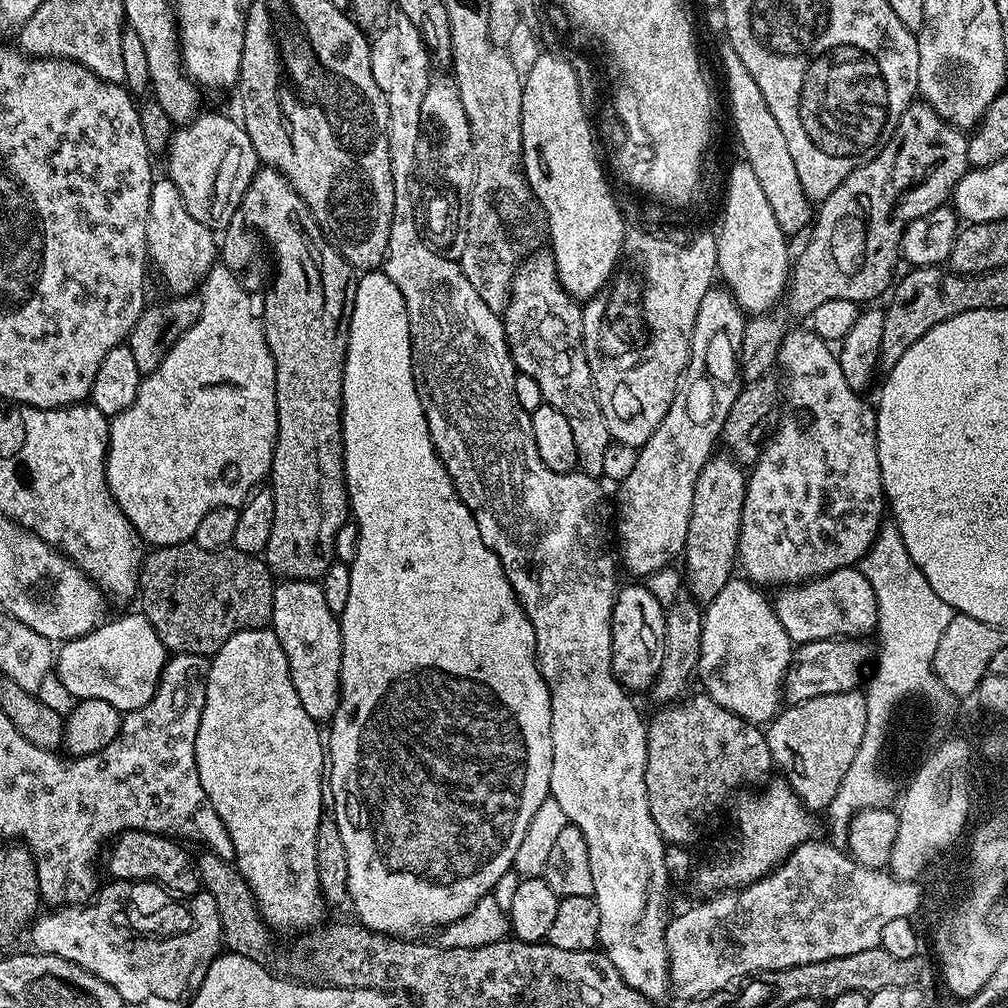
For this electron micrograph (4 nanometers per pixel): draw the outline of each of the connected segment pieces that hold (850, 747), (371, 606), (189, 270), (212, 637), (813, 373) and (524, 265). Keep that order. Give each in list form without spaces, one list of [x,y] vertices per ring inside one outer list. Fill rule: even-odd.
[[[863,691],[826,694],[810,698],[801,704],[793,704],[777,712],[766,728],[773,765],[781,768],[783,779],[788,781],[809,810],[827,809],[838,792],[838,786],[846,775],[862,738],[866,734],[866,695]],[[792,752],[800,768],[792,768]]]
[[[368,270],[356,281],[356,293],[352,303],[352,313],[348,323],[348,345],[344,359],[344,381],[342,382],[342,406],[340,407],[340,425],[342,426],[342,442],[344,443],[344,481],[348,487],[348,503],[350,516],[355,521],[357,530],[356,556],[350,563],[350,598],[346,598],[346,610],[339,613],[340,633],[342,634],[342,670],[340,671],[340,705],[331,718],[332,733],[326,736],[326,784],[330,789],[330,808],[338,826],[338,834],[342,834],[342,846],[346,846],[346,870],[348,871],[348,900],[356,911],[355,919],[372,932],[380,932],[384,936],[412,938],[423,928],[439,929],[462,918],[478,901],[491,893],[498,878],[515,865],[518,846],[522,846],[522,838],[526,838],[526,830],[538,811],[542,802],[550,799],[550,762],[552,747],[550,746],[550,690],[540,673],[540,663],[536,661],[536,639],[534,626],[524,612],[524,607],[516,599],[514,590],[502,570],[502,562],[486,542],[482,542],[482,534],[478,531],[478,522],[474,522],[474,514],[458,498],[454,490],[454,482],[436,452],[434,442],[428,433],[426,414],[422,410],[422,402],[418,398],[418,390],[414,386],[412,373],[412,343],[410,342],[410,322],[406,318],[406,306],[402,298],[402,290],[390,282],[390,278],[382,270]]]
[[[156,178],[152,182],[152,193],[150,194],[150,214],[146,218],[146,242],[148,243],[148,259],[151,267],[160,271],[160,276],[173,289],[176,294],[192,294],[197,291],[198,285],[204,276],[210,271],[212,265],[218,260],[218,240],[215,240],[213,229],[206,227],[198,218],[186,210],[182,198],[178,194],[178,186],[167,178]]]
[[[194,542],[171,544],[156,548],[145,555],[140,565],[138,601],[142,615],[158,634],[169,653],[185,652],[211,658],[234,634],[251,628],[263,628],[272,619],[272,590],[274,577],[259,555],[243,552],[231,546],[211,552]]]
[[[789,330],[784,333],[784,341],[778,353],[779,371],[784,371],[788,381],[783,381],[782,396],[796,412],[788,412],[780,420],[776,433],[767,437],[766,443],[760,449],[760,456],[756,463],[751,465],[744,485],[744,505],[742,506],[742,518],[740,519],[740,542],[738,545],[738,564],[744,567],[743,575],[757,586],[764,584],[776,584],[775,586],[791,586],[803,584],[809,580],[815,580],[818,576],[825,576],[839,568],[850,568],[859,565],[860,559],[870,550],[870,546],[880,533],[880,525],[886,520],[886,497],[884,495],[884,483],[882,482],[882,470],[878,466],[878,442],[876,441],[876,410],[870,403],[867,404],[861,393],[855,392],[842,378],[842,366],[837,353],[830,349],[829,341],[817,336],[811,330],[795,332]]]
[[[541,246],[531,252],[516,269],[512,279],[512,296],[502,313],[502,319],[517,373],[534,378],[534,382],[538,382],[538,390],[542,390],[544,403],[554,406],[554,410],[559,410],[566,422],[570,422],[570,431],[574,433],[574,443],[578,449],[579,471],[585,472],[587,476],[603,477],[602,454],[606,454],[606,446],[613,443],[613,439],[600,404],[596,401],[596,387],[592,384],[590,366],[584,353],[584,309],[562,286],[556,273],[556,263],[547,247]]]

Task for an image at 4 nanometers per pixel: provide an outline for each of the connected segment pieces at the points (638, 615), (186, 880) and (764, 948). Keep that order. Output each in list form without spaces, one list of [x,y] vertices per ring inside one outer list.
[[[632,583],[636,584],[628,584],[625,588],[623,585],[616,593],[612,611],[612,672],[625,690],[637,694],[651,689],[664,661],[666,608],[643,583]]]
[[[123,832],[121,836],[117,836],[115,840],[111,841],[110,847],[106,852],[106,860],[108,856],[109,877],[111,877],[112,880],[135,880],[137,882],[157,880],[162,887],[169,888],[169,890],[172,891],[169,893],[179,894],[184,898],[194,896],[197,892],[201,891],[202,888],[198,864],[194,856],[192,860],[191,854],[180,844],[183,843],[177,842],[175,839],[158,832]]]
[[[813,838],[797,846],[779,868],[761,880],[709,895],[681,916],[671,917],[667,938],[670,988],[681,996],[681,1001],[720,992],[754,972],[777,972],[870,950],[879,945],[882,929],[893,918],[915,917],[920,908],[919,883],[897,880],[888,870],[867,868],[835,843],[819,844],[818,840]]]

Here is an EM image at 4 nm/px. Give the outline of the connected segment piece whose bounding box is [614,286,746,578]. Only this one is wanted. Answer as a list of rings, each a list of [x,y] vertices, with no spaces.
[[[714,286],[706,294],[706,298],[702,298],[702,306],[698,306],[698,318],[692,331],[688,365],[684,367],[680,385],[676,387],[676,393],[662,422],[658,422],[654,434],[650,434],[647,442],[637,451],[634,470],[630,470],[630,475],[619,481],[620,493],[616,496],[616,504],[614,500],[614,536],[618,541],[619,559],[623,567],[625,564],[636,575],[633,577],[646,578],[654,574],[654,570],[667,568],[675,561],[672,560],[675,556],[677,559],[683,553],[686,530],[692,517],[694,482],[698,482],[702,466],[713,455],[712,447],[720,440],[726,414],[730,414],[730,406],[734,406],[742,387],[738,379],[738,369],[745,319],[744,309],[736,303],[727,287]]]

